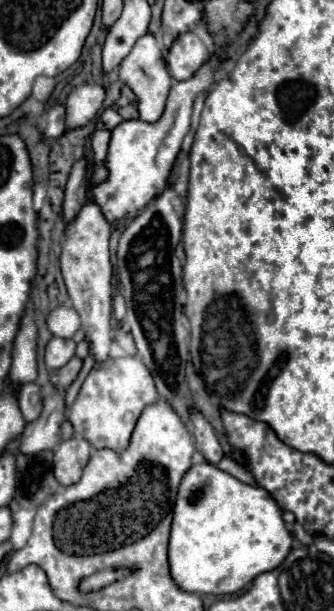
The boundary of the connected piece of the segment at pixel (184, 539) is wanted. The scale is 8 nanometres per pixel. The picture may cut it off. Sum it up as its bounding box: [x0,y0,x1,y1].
[168,465,292,595]

